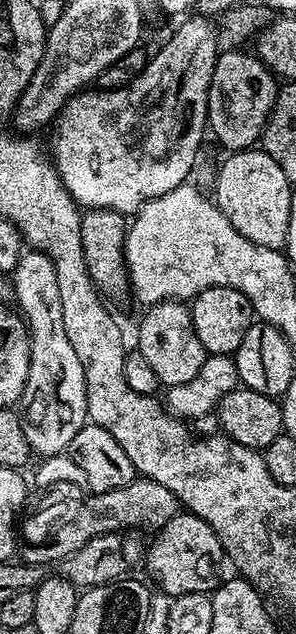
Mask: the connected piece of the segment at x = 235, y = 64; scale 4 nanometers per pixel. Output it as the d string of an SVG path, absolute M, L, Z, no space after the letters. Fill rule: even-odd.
M219 52L218 62L212 71L212 83L208 87L206 124L209 132L214 132L215 139L226 151L255 148L261 142L266 121L274 110L279 88L275 74L253 52Z

